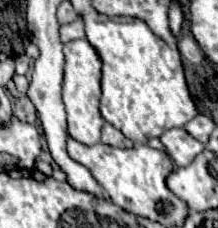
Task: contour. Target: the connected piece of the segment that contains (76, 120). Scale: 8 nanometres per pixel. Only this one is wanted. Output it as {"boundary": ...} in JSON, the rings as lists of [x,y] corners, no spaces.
{"boundary":[[[86,39],[70,41],[64,45],[64,85],[62,85],[62,97],[66,105],[68,115],[68,135],[82,145],[96,145],[100,143],[100,131],[104,125],[104,119],[98,111],[98,99],[100,99],[100,59],[92,45]]]}

